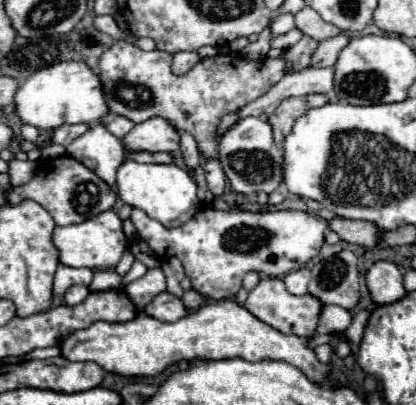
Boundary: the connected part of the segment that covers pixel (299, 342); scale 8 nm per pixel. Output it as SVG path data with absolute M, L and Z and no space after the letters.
M222 299L214 303L206 303L204 307L190 311L186 317L174 321L174 323L162 323L158 319L152 319L144 315L142 311L136 315L136 319L128 323L92 323L92 327L84 331L76 331L68 335L66 341L60 343L62 355L70 361L94 361L100 367L104 367L110 373L120 373L126 377L138 377L138 375L158 375L162 373L168 365L178 363L182 359L232 359L240 357L246 361L286 361L298 367L312 383L322 385L330 377L330 365L320 363L314 349L310 349L310 337L298 337L298 335L284 335L278 329L266 325L264 321L256 319L248 309L238 305L234 299Z

